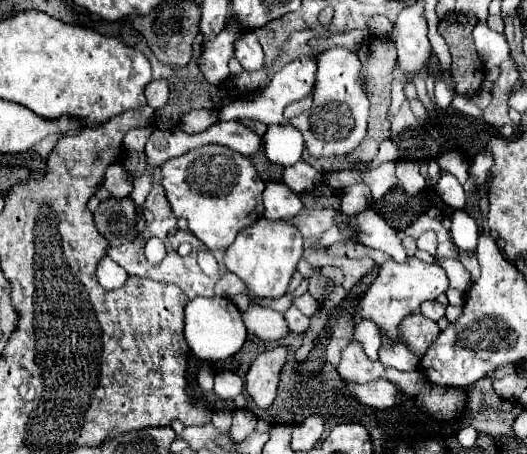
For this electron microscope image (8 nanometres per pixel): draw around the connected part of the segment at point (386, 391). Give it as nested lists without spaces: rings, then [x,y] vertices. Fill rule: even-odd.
[[[373,380],[367,384],[355,384],[355,382],[345,382],[345,388],[353,398],[357,398],[365,406],[384,410],[394,406],[397,400],[398,390],[388,380]]]

